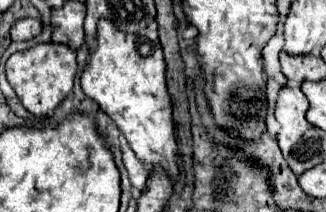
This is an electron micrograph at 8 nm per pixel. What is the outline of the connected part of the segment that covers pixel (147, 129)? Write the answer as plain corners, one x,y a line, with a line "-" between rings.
98,22
98,48
82,74
82,90
90,96
120,128
134,154
144,166
160,166
170,180
180,178
178,142
172,122
172,98
166,82
164,52
156,30
144,28
138,34
116,30
110,22

